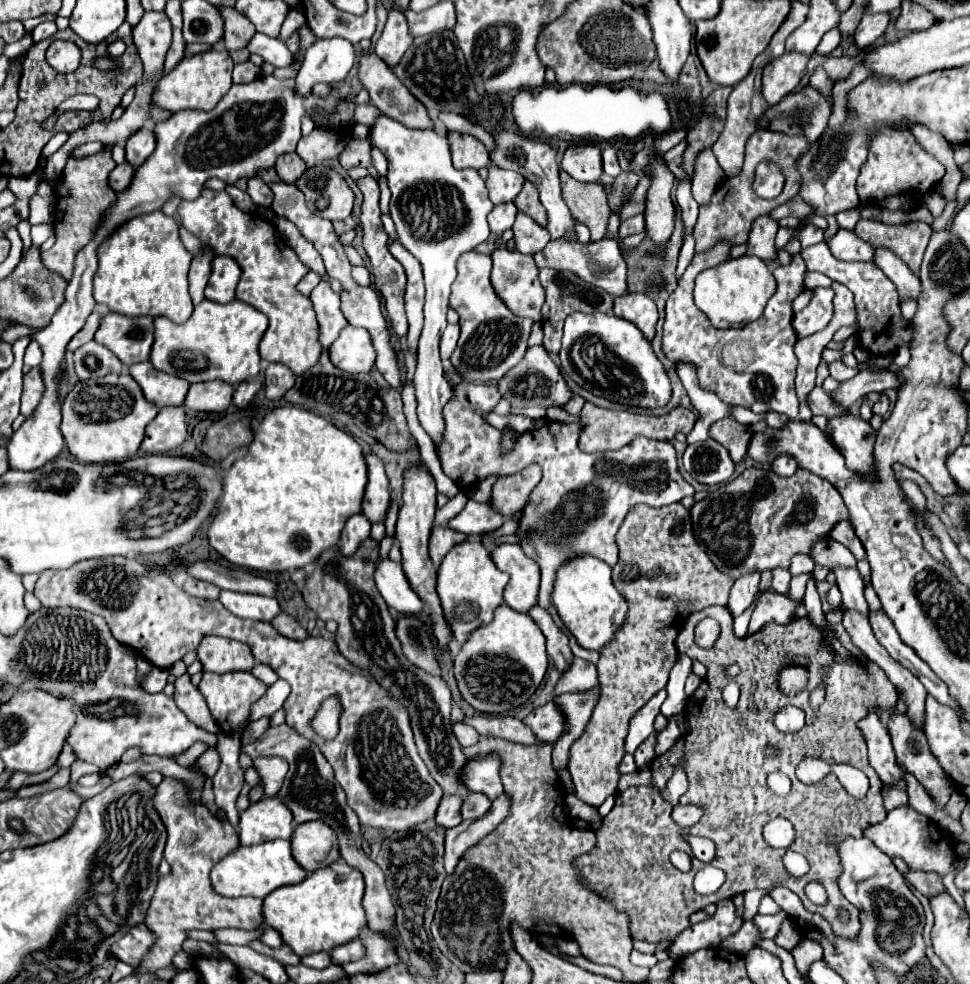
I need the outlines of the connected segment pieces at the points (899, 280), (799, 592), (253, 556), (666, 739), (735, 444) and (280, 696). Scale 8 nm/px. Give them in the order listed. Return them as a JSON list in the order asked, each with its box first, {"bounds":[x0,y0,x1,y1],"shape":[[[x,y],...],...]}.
[{"bounds":[874,248,922,300],"shape":[[[878,248],[875,249],[874,263],[878,264],[888,274],[888,278],[896,284],[900,292],[900,300],[916,298],[920,294],[920,288],[922,288],[920,280],[902,260],[889,260],[884,257],[884,248]]]},{"bounds":[790,574,814,600],"shape":[[[800,574],[800,576],[794,576],[792,578],[792,588],[790,588],[790,592],[792,592],[792,598],[794,600],[802,600],[804,598],[804,590],[806,590],[806,582],[810,580],[810,578],[814,578],[812,574]]]},{"bounds":[208,406,368,572],"shape":[[[284,406],[284,408],[270,410],[264,416],[264,420],[254,428],[254,440],[248,446],[248,454],[234,462],[234,466],[224,474],[222,482],[224,482],[224,488],[222,488],[222,496],[218,500],[218,512],[216,512],[216,516],[210,524],[210,530],[208,530],[210,546],[236,566],[244,566],[248,570],[258,570],[258,572],[288,572],[288,570],[298,570],[298,568],[304,568],[304,566],[316,562],[324,550],[338,544],[340,532],[342,532],[346,520],[350,516],[362,512],[364,488],[368,484],[368,468],[364,462],[364,452],[362,452],[360,444],[350,434],[346,434],[344,430],[336,428],[332,422],[328,422],[308,410],[302,410],[296,406]]]},{"bounds":[656,718,682,754],"shape":[[[670,718],[668,728],[662,730],[660,736],[658,736],[658,742],[656,742],[656,754],[666,754],[666,752],[676,744],[676,740],[678,740],[680,736],[682,736],[682,734],[680,734],[680,730],[676,728],[676,718]]]},{"bounds":[710,418,754,464],"shape":[[[734,418],[718,420],[710,428],[710,438],[724,444],[724,448],[728,448],[728,452],[736,464],[744,460],[744,456],[748,452],[748,444],[752,440],[752,434],[754,432],[750,430],[750,426],[744,426],[744,424],[736,422]]]},{"bounds":[252,680,290,720],"shape":[[[278,680],[268,688],[268,692],[262,696],[262,700],[252,708],[252,720],[258,720],[262,716],[272,716],[276,710],[282,708],[284,700],[290,694],[290,684],[284,680]]]}]

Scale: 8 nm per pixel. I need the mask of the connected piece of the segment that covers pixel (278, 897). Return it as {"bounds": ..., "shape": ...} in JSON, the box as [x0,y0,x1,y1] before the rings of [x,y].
{"bounds":[264,862,366,956],"shape":[[[334,862],[310,874],[304,882],[296,886],[284,886],[264,898],[264,922],[266,926],[280,932],[282,940],[298,954],[308,956],[322,950],[332,950],[338,944],[320,942],[340,942],[346,944],[354,940],[362,928],[366,928],[366,912],[362,908],[364,878],[360,870],[348,866],[346,862]]]}

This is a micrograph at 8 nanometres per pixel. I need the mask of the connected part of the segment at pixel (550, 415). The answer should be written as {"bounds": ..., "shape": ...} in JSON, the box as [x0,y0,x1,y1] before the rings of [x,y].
{"bounds":[546,406,580,424],"shape":[[[548,406],[548,408],[546,408],[546,420],[550,420],[550,422],[566,422],[566,424],[572,424],[572,422],[580,422],[580,416],[568,414],[562,406]]]}

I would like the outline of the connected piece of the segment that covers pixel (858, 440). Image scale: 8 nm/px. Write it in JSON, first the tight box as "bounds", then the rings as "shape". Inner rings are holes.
{"bounds":[828,414,876,474],"shape":[[[842,414],[828,420],[828,438],[844,454],[848,468],[854,468],[858,474],[874,474],[872,466],[872,448],[876,434],[870,424],[854,414]]]}

